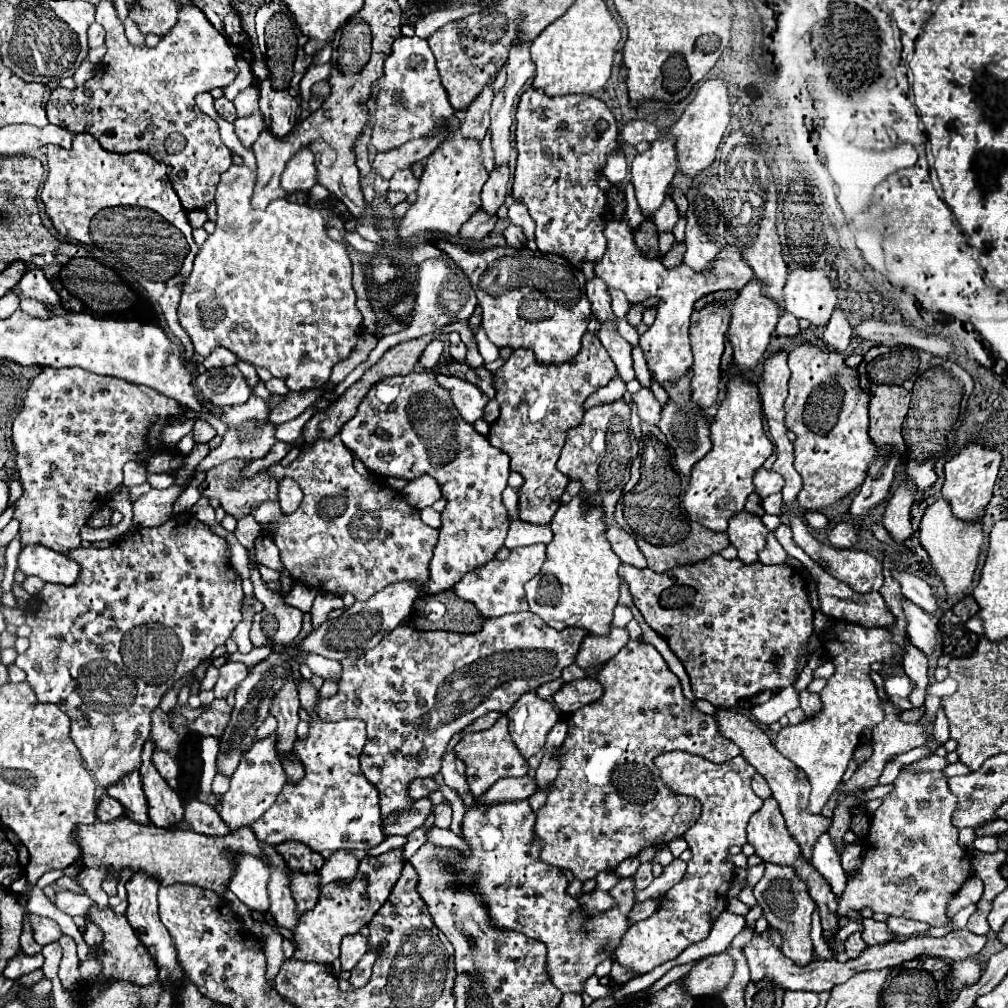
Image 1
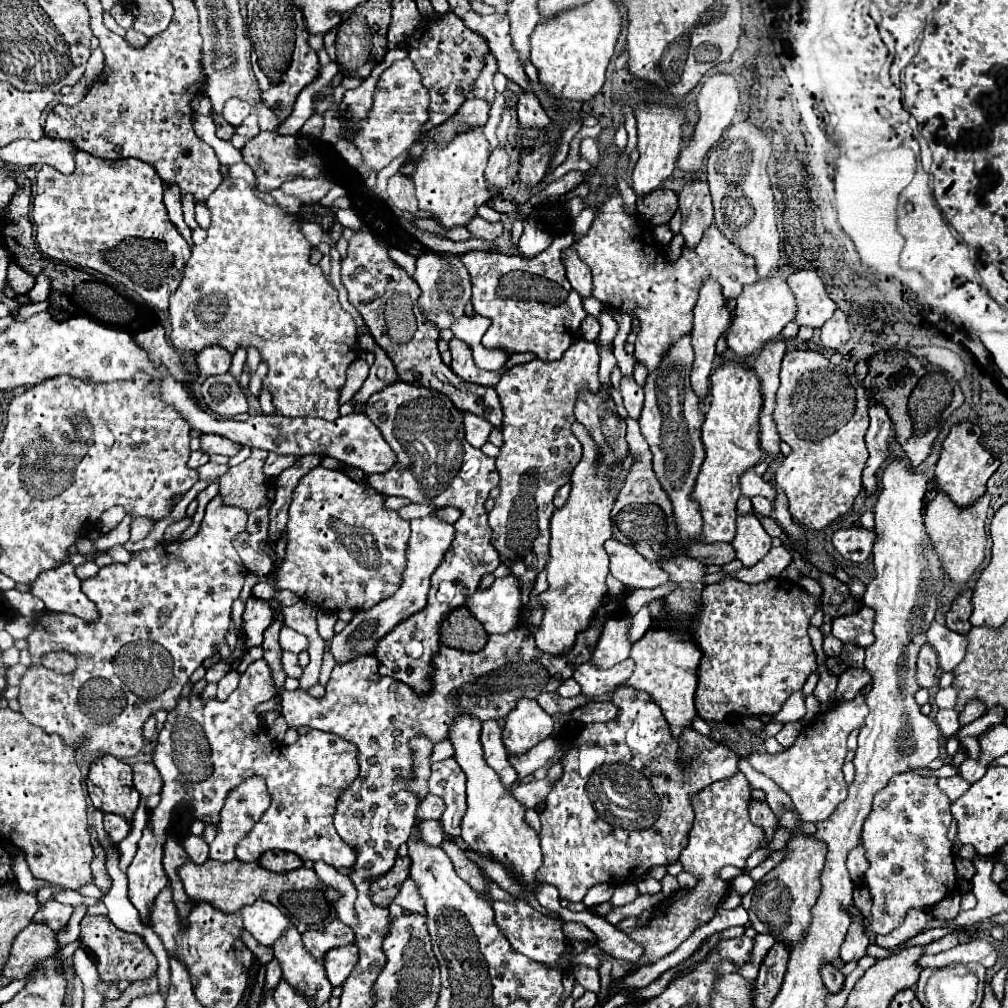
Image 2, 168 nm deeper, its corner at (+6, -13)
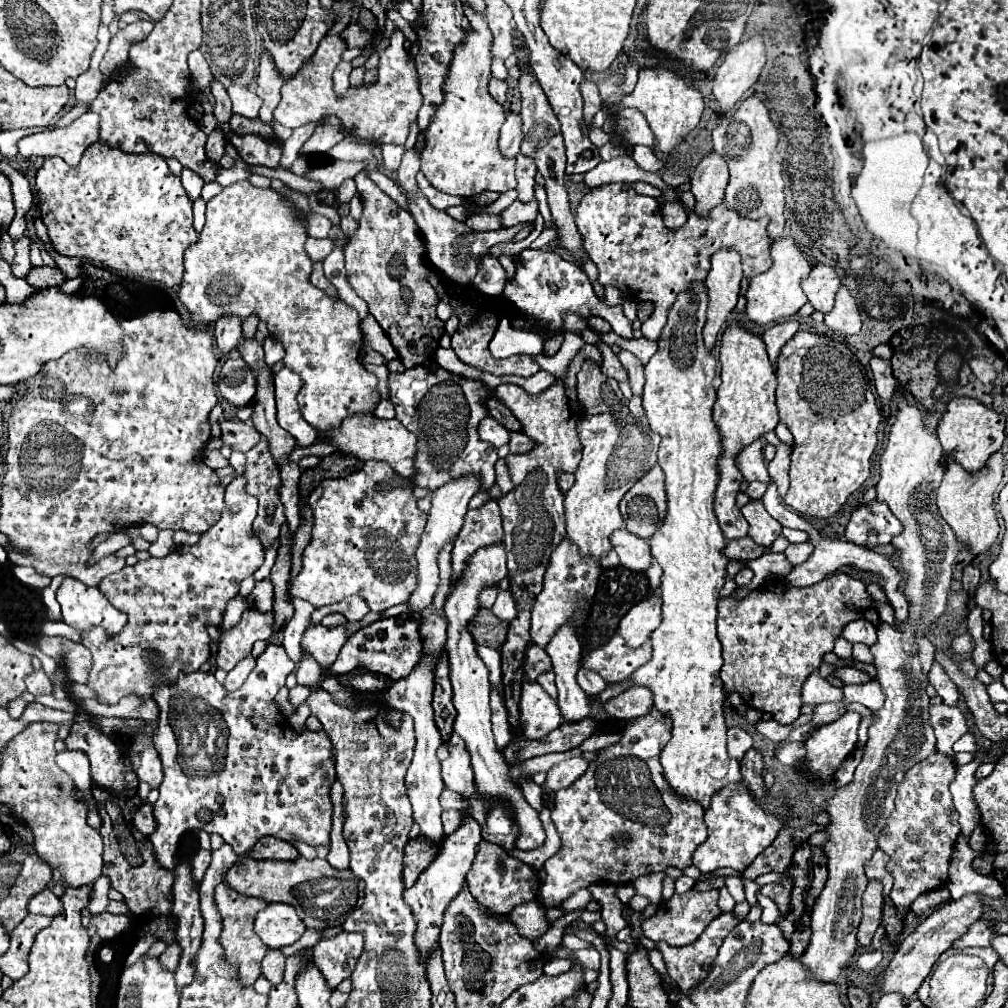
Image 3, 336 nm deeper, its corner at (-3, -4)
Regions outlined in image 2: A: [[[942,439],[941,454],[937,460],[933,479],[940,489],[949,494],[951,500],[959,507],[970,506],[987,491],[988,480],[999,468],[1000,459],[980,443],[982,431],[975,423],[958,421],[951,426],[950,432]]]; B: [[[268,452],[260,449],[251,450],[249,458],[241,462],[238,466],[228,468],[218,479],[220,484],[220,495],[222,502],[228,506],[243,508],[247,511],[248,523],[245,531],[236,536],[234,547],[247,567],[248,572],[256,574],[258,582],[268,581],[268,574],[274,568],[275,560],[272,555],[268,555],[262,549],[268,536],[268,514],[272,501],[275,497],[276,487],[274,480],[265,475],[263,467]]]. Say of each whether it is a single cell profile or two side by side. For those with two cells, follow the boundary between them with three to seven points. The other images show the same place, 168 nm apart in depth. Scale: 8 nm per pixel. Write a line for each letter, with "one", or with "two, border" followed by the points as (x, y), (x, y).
A: one
B: one

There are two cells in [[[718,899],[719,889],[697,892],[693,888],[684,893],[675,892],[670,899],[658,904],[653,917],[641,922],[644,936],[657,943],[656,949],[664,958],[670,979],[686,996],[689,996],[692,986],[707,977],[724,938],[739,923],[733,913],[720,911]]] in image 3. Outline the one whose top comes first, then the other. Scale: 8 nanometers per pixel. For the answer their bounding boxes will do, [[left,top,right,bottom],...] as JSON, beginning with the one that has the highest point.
[[642,889,722,948],[656,912,739,996]]

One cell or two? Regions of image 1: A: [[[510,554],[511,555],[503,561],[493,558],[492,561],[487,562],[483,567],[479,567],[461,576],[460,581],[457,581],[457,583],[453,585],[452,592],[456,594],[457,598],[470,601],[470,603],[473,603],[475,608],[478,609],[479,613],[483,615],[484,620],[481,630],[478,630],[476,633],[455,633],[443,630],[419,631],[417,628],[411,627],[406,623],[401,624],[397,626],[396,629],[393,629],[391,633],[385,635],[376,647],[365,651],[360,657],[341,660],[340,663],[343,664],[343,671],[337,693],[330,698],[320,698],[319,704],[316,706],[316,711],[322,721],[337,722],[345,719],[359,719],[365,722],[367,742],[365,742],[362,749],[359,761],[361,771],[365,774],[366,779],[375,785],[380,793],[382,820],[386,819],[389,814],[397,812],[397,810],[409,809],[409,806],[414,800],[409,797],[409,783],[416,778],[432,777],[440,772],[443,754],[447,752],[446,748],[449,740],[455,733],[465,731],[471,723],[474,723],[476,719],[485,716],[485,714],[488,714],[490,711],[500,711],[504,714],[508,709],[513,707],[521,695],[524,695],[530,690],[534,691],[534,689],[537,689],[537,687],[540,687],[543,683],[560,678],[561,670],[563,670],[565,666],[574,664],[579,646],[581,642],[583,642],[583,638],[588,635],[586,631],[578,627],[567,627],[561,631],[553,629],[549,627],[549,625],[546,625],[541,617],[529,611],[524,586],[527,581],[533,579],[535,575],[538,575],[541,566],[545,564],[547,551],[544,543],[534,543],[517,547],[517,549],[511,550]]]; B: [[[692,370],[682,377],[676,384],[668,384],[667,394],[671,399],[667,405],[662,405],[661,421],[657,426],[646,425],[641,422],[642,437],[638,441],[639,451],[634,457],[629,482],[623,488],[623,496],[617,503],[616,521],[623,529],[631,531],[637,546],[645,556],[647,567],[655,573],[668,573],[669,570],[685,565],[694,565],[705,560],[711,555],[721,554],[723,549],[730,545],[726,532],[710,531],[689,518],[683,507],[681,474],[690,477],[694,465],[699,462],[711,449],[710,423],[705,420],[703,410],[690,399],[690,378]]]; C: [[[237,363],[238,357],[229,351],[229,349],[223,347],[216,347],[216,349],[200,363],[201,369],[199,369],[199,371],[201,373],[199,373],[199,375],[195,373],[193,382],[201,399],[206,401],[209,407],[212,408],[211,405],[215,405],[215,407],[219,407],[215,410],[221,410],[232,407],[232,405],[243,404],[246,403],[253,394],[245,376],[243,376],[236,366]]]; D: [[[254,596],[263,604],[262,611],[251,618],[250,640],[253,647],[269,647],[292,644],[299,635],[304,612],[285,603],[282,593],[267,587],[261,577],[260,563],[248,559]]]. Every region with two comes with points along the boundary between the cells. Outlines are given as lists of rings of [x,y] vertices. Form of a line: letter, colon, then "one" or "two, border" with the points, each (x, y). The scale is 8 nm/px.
A: two, border (528, 610), (506, 614), (484, 618)
B: two, border (657, 426), (673, 452), (673, 465), (680, 475)
C: two, border (235, 366), (218, 367), (201, 369)
D: one

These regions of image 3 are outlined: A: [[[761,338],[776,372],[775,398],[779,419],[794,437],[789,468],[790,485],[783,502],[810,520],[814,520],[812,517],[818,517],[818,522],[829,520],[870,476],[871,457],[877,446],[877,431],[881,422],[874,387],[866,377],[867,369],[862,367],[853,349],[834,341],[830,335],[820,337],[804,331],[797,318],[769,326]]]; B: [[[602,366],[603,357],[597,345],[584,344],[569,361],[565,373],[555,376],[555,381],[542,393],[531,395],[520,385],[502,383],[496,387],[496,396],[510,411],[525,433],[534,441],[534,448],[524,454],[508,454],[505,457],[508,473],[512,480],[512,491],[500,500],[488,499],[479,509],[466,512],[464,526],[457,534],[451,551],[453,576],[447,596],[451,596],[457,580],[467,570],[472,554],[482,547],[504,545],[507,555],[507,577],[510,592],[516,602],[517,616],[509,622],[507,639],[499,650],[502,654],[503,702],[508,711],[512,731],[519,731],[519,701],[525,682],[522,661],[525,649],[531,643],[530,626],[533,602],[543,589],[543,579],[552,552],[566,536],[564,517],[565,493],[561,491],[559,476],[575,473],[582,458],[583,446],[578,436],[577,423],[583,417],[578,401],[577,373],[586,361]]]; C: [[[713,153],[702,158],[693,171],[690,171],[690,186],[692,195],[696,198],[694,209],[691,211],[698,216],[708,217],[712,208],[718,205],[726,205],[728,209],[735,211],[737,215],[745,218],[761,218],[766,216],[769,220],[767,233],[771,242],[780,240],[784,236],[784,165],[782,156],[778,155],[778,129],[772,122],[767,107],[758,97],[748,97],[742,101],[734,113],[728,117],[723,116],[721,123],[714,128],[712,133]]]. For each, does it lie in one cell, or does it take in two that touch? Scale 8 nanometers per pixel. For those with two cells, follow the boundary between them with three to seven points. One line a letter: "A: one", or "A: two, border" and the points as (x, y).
A: two, border (800, 327), (781, 347), (775, 368)
B: two, border (497, 500), (502, 524), (503, 543)
C: two, border (713, 152), (718, 153), (725, 160), (728, 171), (723, 203)

